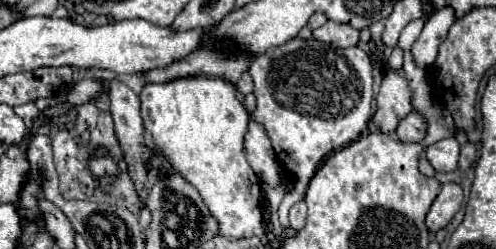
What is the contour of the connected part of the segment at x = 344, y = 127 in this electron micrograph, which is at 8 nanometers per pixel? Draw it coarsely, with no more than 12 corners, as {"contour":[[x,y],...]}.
{"contour":[[295,37],[251,63],[257,109],[295,175],[369,127],[371,59]]}

